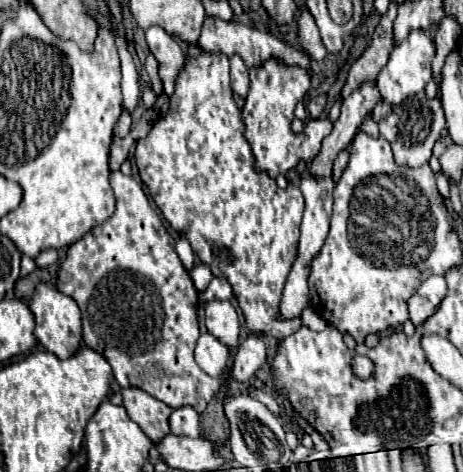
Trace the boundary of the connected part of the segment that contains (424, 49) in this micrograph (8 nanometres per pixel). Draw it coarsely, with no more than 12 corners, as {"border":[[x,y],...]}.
{"border":[[413,30],[391,50],[377,78],[397,106],[431,80],[435,44]]}

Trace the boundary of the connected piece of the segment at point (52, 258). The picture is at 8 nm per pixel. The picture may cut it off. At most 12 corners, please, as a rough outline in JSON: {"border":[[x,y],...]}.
{"border":[[43,250],[35,258],[37,268],[47,268],[55,264],[59,252]]}

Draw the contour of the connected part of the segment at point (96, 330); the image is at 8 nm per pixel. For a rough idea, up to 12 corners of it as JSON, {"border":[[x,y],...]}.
{"border":[[143,188],[69,246],[83,342],[171,408],[221,381],[193,360],[197,290]]}

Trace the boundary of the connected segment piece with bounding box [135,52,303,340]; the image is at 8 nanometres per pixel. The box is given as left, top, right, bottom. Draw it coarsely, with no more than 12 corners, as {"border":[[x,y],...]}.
{"border":[[199,52],[137,140],[153,202],[253,334],[279,320],[303,194],[253,170],[229,58]]}

